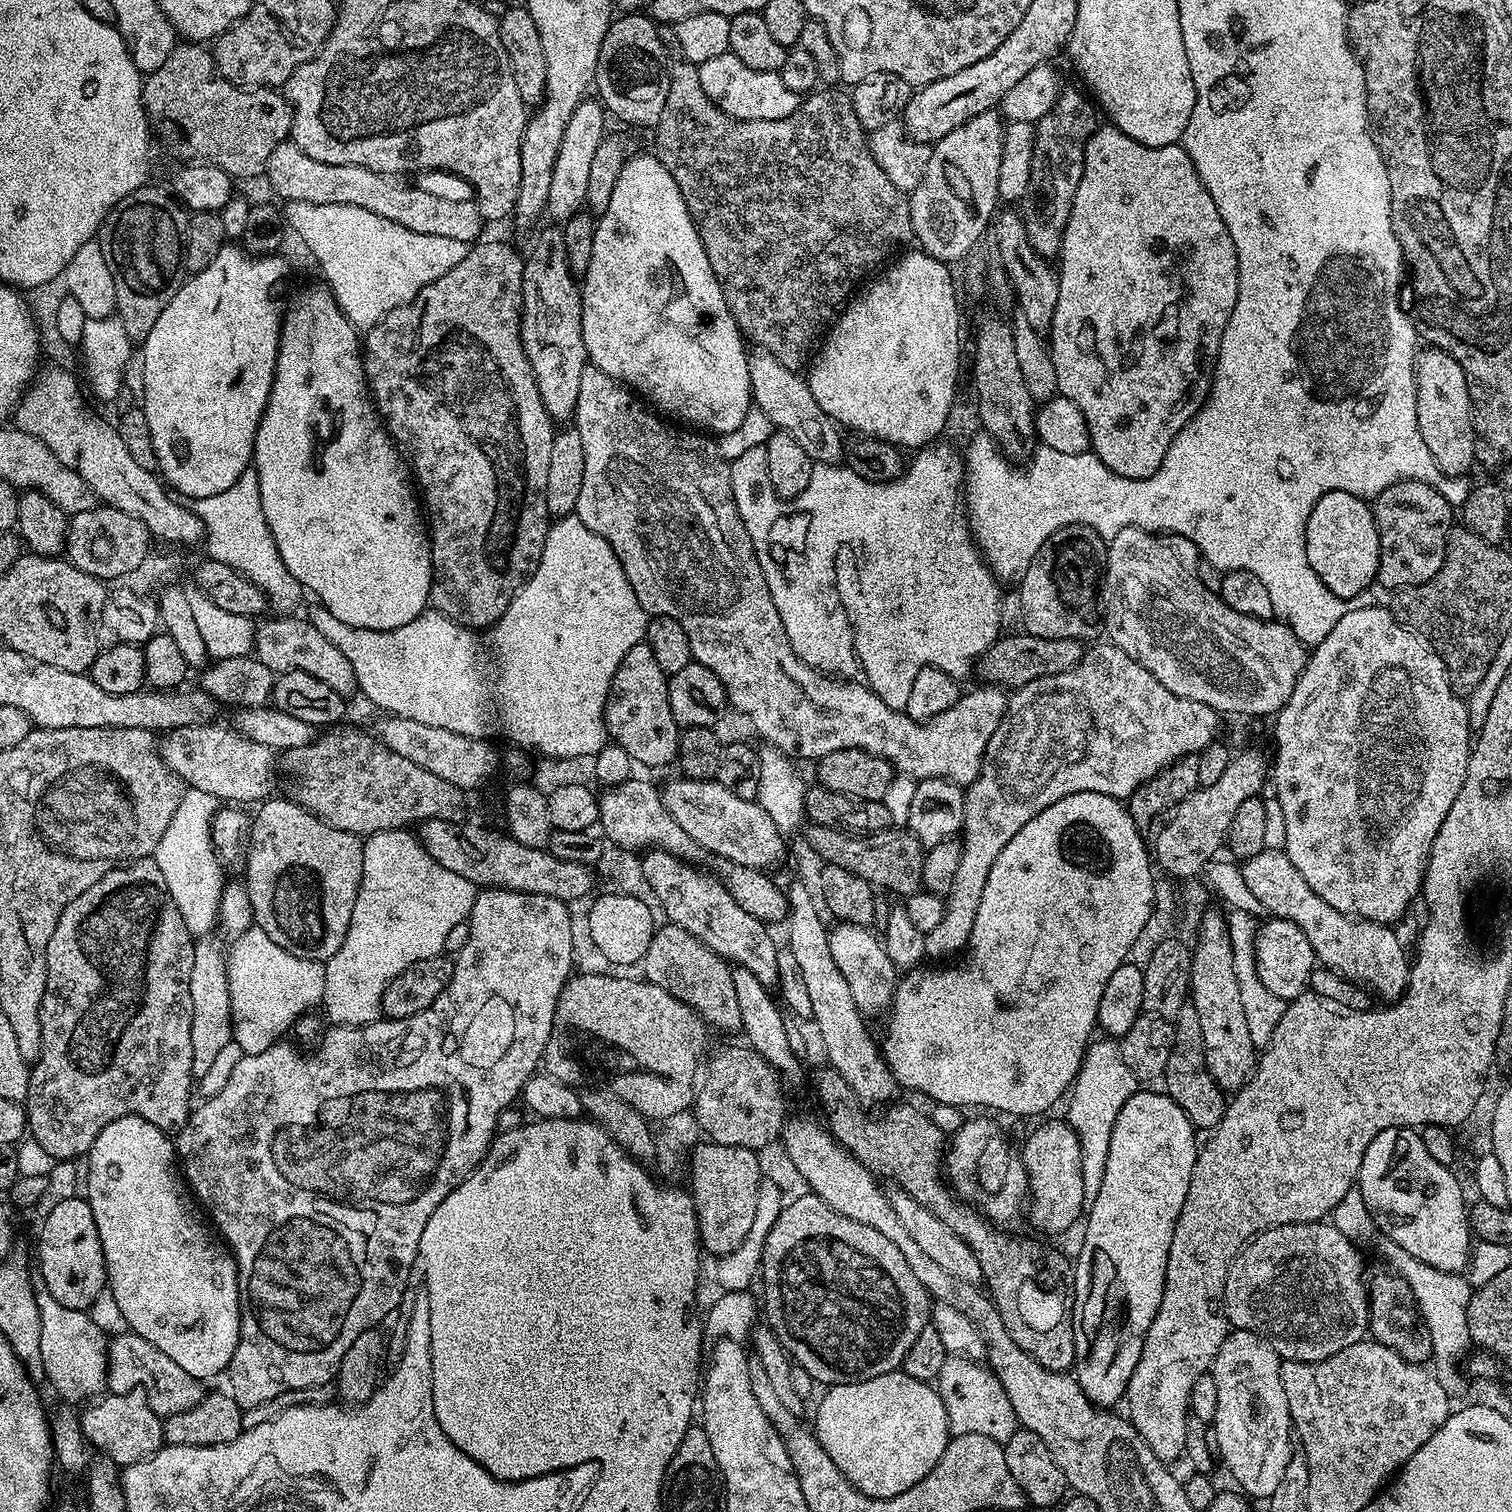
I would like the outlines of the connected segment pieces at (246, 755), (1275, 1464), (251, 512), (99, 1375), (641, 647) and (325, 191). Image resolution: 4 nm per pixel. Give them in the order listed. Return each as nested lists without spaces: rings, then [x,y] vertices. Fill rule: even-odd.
[[[216,723],[195,724],[185,728],[174,728],[163,733],[158,747],[160,757],[164,759],[164,765],[174,770],[174,774],[178,774],[188,788],[197,788],[205,791],[206,794],[212,794],[219,802],[249,806],[248,804],[255,805],[271,797],[273,795],[272,779],[275,778],[276,772],[278,776],[278,764],[277,761],[276,764],[272,761],[274,759],[272,749],[258,742],[250,742],[250,738],[246,738],[235,727],[223,728],[222,725]]]
[[[1238,1328],[1229,1331],[1210,1369],[1218,1386],[1214,1444],[1219,1459],[1224,1459],[1229,1474],[1236,1479],[1235,1487],[1248,1498],[1275,1497],[1282,1474],[1293,1463],[1294,1429],[1286,1390],[1282,1390],[1281,1363],[1277,1352],[1258,1334]]]
[[[249,466],[240,475],[238,482],[234,482],[234,486],[230,486],[230,490],[222,490],[222,494],[214,494],[210,498],[198,498],[191,501],[190,507],[192,513],[204,524],[206,545],[208,544],[207,555],[218,562],[226,562],[226,566],[230,566],[234,570],[238,570],[238,574],[250,578],[250,582],[254,582],[254,586],[258,586],[266,593],[269,609],[276,616],[293,615],[297,611],[296,607],[303,602],[304,596],[306,597],[306,589],[303,584],[298,582],[298,578],[294,578],[294,574],[290,574],[290,570],[286,570],[286,562],[282,562],[282,554],[278,554],[278,546],[274,542],[274,538],[270,534],[270,526],[262,514],[262,498],[255,467]]]
[[[43,1281],[33,1288],[41,1319],[41,1353],[44,1376],[58,1392],[58,1398],[73,1404],[82,1404],[99,1397],[107,1387],[108,1338],[94,1325],[91,1315],[83,1309],[65,1307],[49,1294]]]
[[[641,642],[626,650],[626,658],[618,666],[608,691],[608,700],[604,704],[604,724],[608,727],[608,735],[615,743],[630,754],[630,758],[637,765],[645,764],[648,768],[660,768],[677,759],[680,750],[682,729],[677,724],[674,714],[670,710],[670,694],[668,693],[669,673],[658,666],[654,658],[654,650],[650,650],[647,642]]]
[[[283,140],[270,154],[266,169],[268,184],[284,202],[306,202],[307,204],[337,204],[338,206],[362,206],[395,224],[406,226],[418,234],[434,234],[438,238],[454,238],[471,245],[477,239],[482,217],[475,199],[451,200],[448,196],[435,196],[424,188],[403,188],[397,177],[383,172],[366,170],[366,166],[353,164],[331,164],[310,158],[292,143]]]

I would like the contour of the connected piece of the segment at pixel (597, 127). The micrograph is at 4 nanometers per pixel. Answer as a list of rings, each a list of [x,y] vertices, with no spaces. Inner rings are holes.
[[[585,98],[580,101],[574,114],[570,114],[570,122],[566,122],[566,130],[558,146],[558,158],[554,162],[554,174],[550,178],[550,194],[546,209],[547,215],[552,215],[556,222],[570,219],[575,212],[585,207],[590,162],[594,159],[594,153],[598,151],[598,146],[606,135],[604,116],[606,117],[606,109],[599,99]]]

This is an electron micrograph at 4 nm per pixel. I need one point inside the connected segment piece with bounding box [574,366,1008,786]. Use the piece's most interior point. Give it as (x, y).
(662, 497)

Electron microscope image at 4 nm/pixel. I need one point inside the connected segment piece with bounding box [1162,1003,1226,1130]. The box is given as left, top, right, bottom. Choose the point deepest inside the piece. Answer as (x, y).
(1187, 1081)

